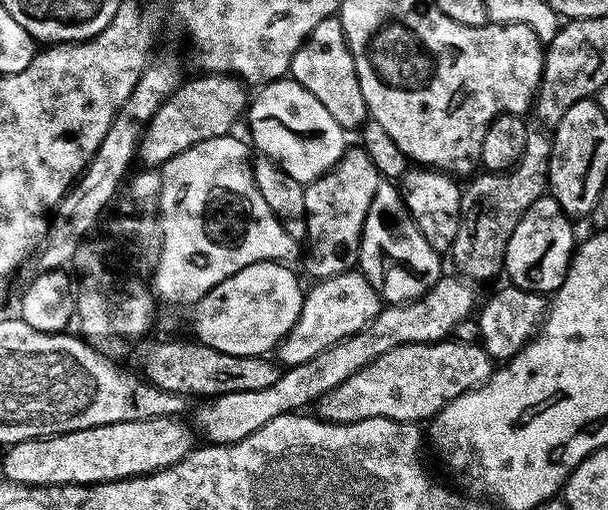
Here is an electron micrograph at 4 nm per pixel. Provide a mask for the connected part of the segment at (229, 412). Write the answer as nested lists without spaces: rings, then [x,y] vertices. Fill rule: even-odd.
[[[443,274],[428,294],[419,300],[407,304],[386,304],[372,322],[365,324],[359,332],[352,334],[347,340],[336,346],[316,354],[316,358],[308,358],[308,362],[300,362],[300,366],[286,368],[264,390],[240,390],[240,394],[224,394],[207,399],[194,412],[192,427],[203,441],[211,444],[231,444],[248,438],[248,434],[256,434],[260,426],[268,426],[272,418],[280,418],[287,414],[313,405],[328,390],[340,386],[356,370],[368,367],[382,354],[395,350],[408,343],[439,343],[453,337],[454,327],[461,320],[469,320],[475,315],[478,296],[474,293],[475,285],[454,274]]]

